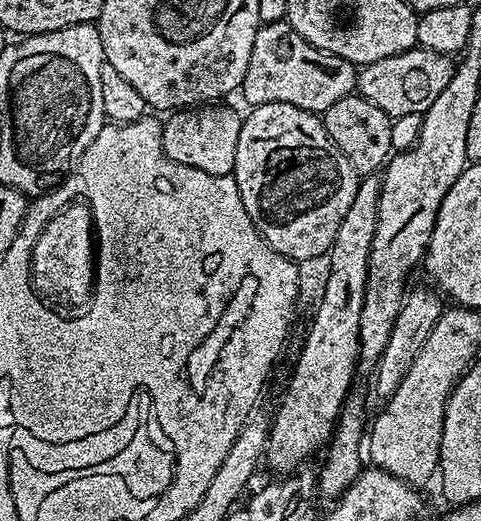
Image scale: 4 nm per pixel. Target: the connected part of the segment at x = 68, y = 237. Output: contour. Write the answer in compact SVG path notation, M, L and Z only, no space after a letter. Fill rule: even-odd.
M81 202L67 205L46 224L31 259L31 280L35 291L49 300L82 305L94 289L96 255L91 209Z

